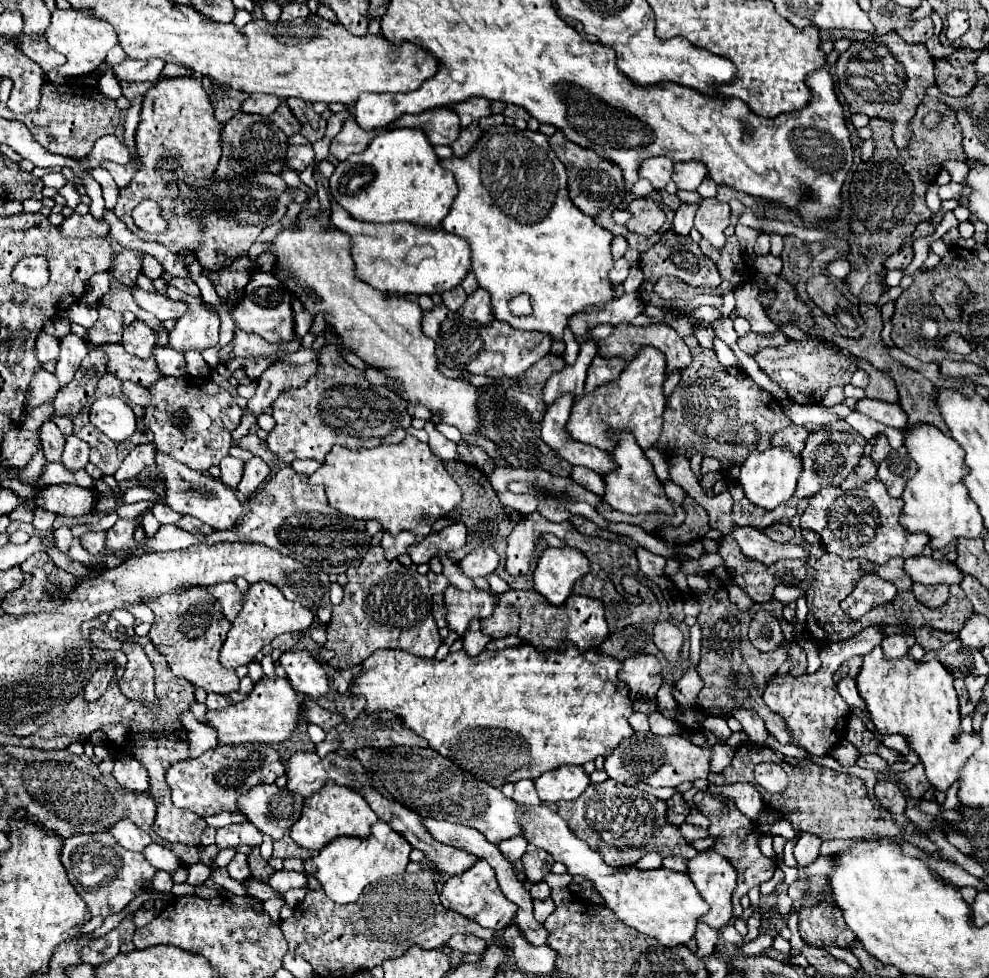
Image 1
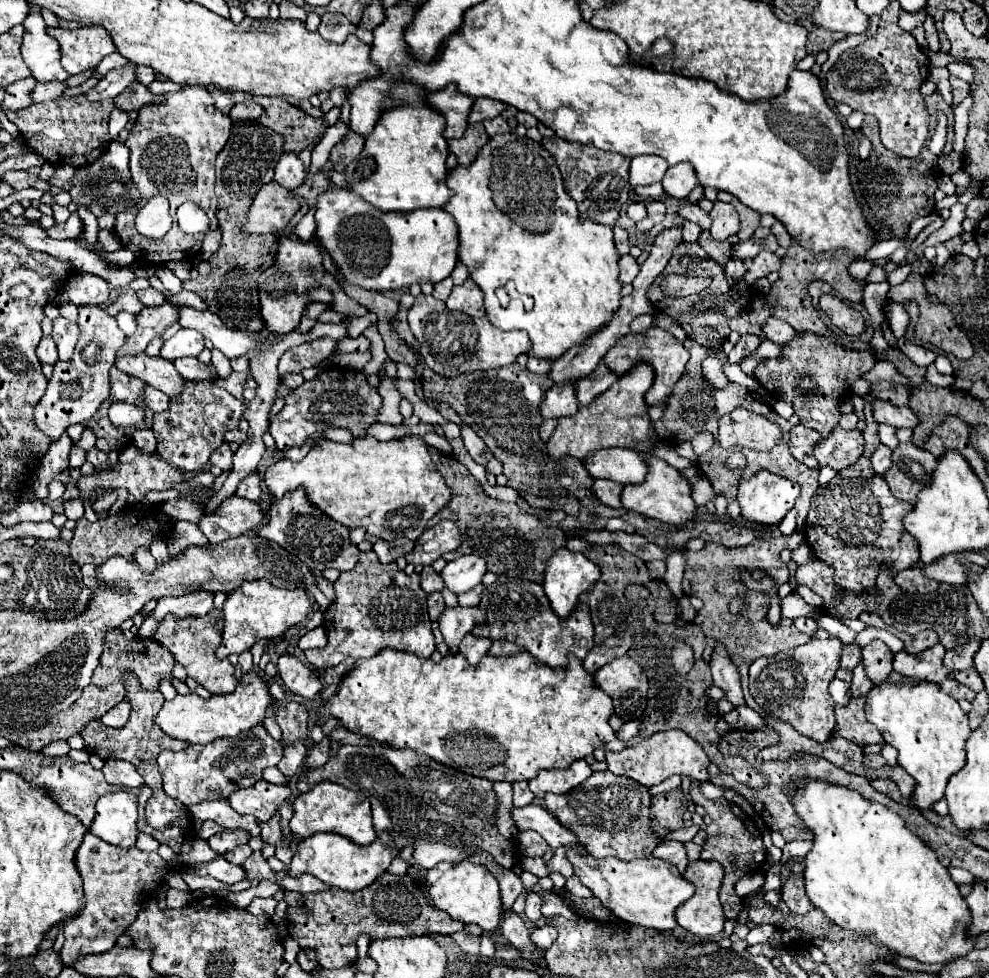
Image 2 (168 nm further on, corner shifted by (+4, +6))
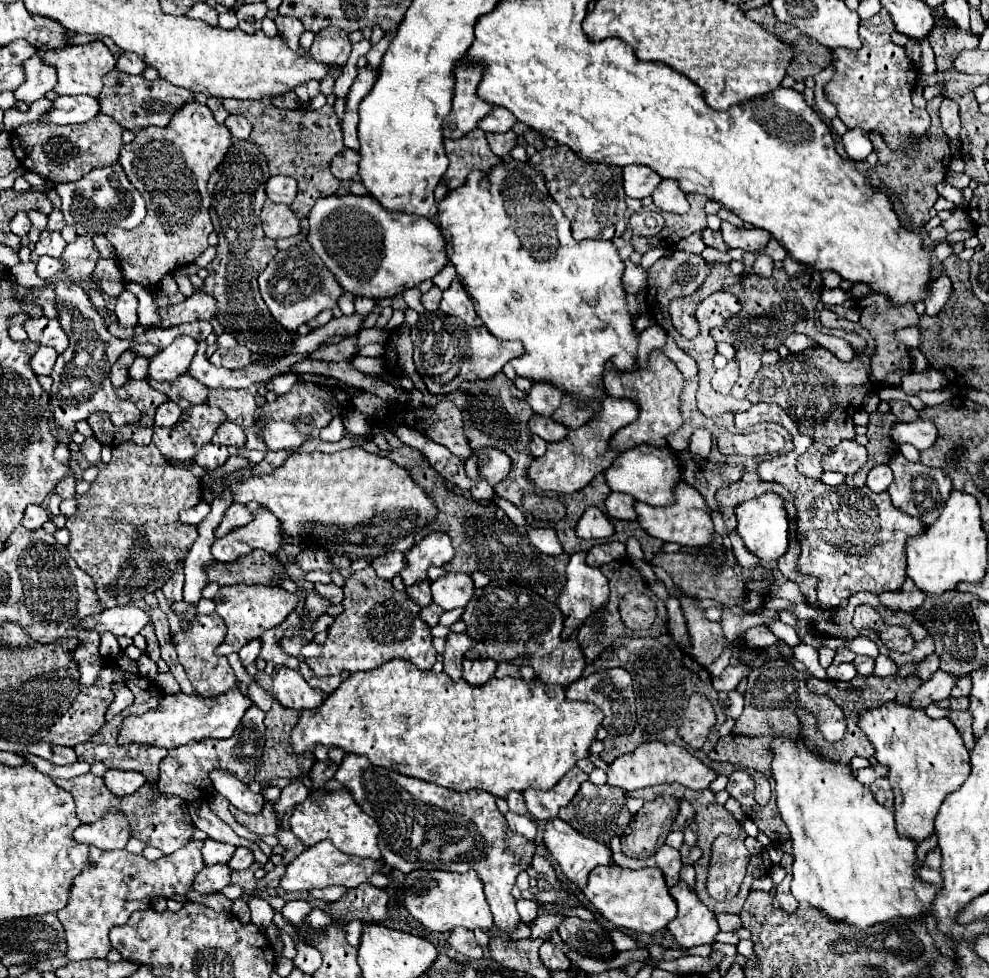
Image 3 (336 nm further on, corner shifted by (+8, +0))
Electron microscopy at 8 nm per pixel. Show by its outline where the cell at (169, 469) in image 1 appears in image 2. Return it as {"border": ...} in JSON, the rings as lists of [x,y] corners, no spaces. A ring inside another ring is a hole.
{"border":[[[232,496],[220,504],[216,514],[202,516],[198,526],[212,544],[242,536],[256,530],[264,522],[264,510],[258,502]]]}

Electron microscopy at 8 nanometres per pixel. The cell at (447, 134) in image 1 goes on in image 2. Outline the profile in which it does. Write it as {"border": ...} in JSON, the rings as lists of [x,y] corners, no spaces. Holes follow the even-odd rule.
{"border":[[[446,86],[446,90],[438,90],[434,94],[428,94],[428,102],[446,116],[446,132],[444,138],[462,138],[466,126],[468,126],[468,114],[474,106],[474,98],[466,94],[458,94],[454,86]]]}

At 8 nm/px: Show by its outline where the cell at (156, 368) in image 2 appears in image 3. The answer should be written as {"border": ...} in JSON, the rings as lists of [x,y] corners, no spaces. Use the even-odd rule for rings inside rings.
{"border":[[[182,374],[174,382],[158,382],[148,376],[146,382],[154,390],[164,392],[168,396],[168,400],[178,404],[180,408],[190,408],[194,404],[202,404],[202,402],[206,402],[206,396],[208,396],[208,388],[194,382],[194,378],[190,378],[190,374]]]}

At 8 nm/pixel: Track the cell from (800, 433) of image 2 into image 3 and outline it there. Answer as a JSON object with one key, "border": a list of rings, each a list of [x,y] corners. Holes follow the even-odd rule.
{"border":[[[812,442],[812,446],[798,458],[796,462],[796,468],[798,472],[802,472],[804,476],[810,476],[810,478],[820,478],[822,476],[822,466],[820,466],[820,460],[822,456],[830,452],[824,444],[820,442]]]}

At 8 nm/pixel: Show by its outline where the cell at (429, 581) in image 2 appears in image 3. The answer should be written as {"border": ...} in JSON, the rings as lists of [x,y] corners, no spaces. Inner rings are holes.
{"border":[[[430,580],[418,582],[410,588],[406,588],[406,592],[410,594],[410,598],[414,598],[414,602],[418,602],[420,606],[430,606],[432,604],[432,594],[430,594]]]}

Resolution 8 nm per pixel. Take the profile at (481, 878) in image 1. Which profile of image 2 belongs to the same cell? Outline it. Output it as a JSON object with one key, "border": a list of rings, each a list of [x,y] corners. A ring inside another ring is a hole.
{"border":[[[468,860],[464,862],[440,862],[426,872],[426,886],[432,906],[444,910],[450,918],[460,920],[464,924],[478,924],[484,932],[492,932],[498,928],[502,918],[502,900],[498,880],[478,864]]]}

